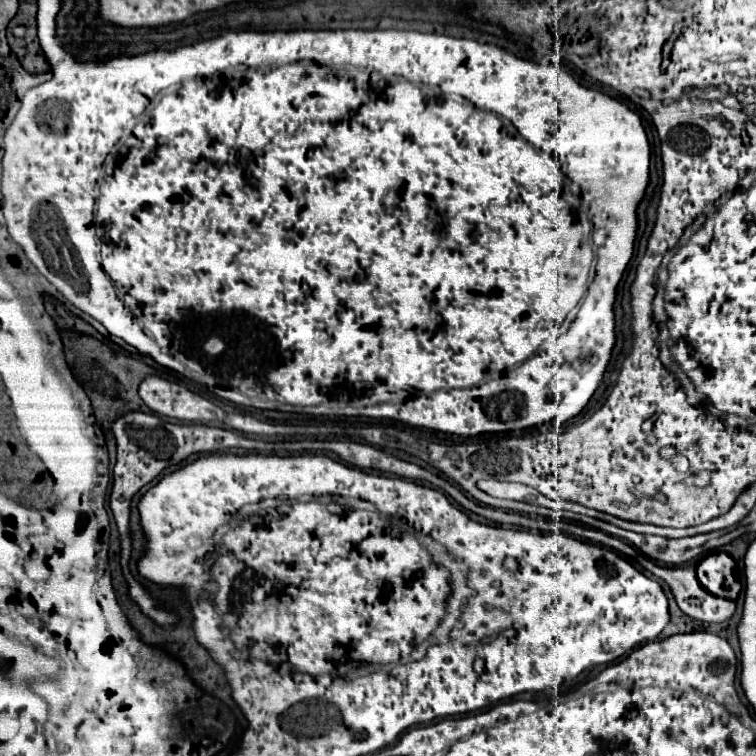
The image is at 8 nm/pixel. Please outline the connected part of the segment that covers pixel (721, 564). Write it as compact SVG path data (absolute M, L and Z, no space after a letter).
M711 553L697 565L697 579L701 585L723 599L737 599L741 585L735 577L735 561L727 553Z

